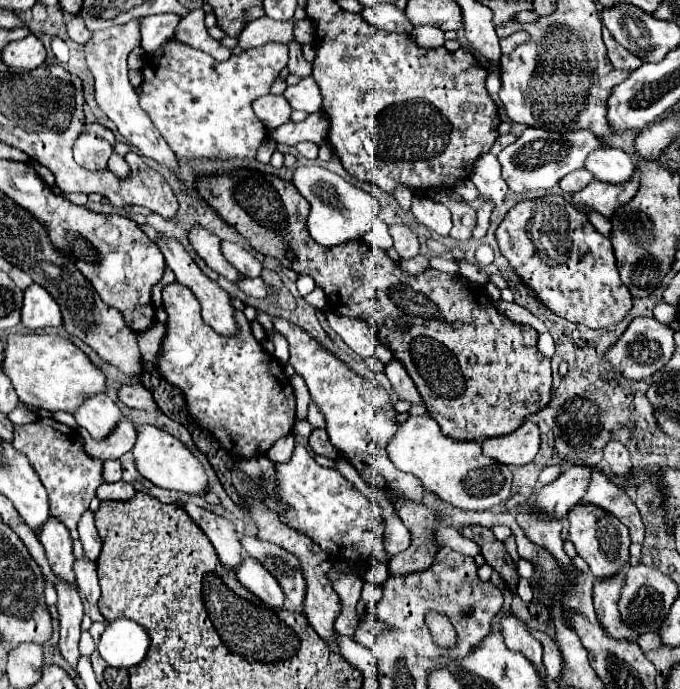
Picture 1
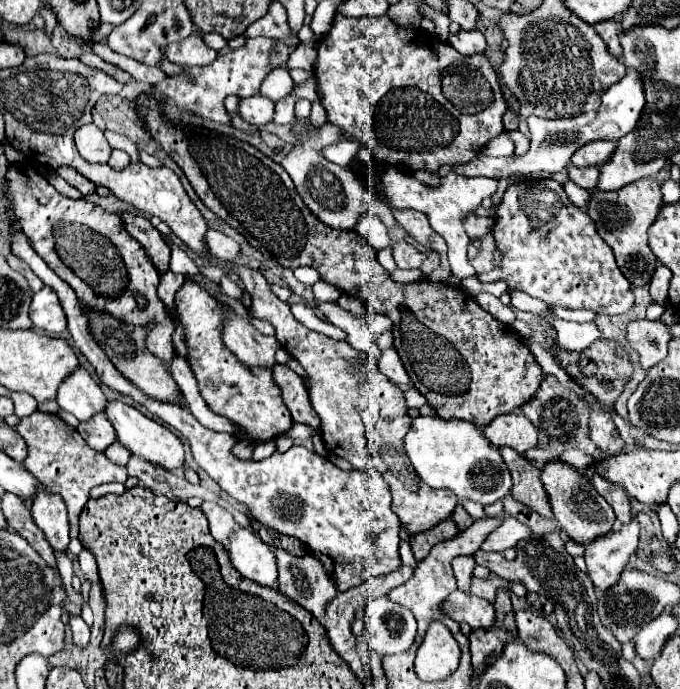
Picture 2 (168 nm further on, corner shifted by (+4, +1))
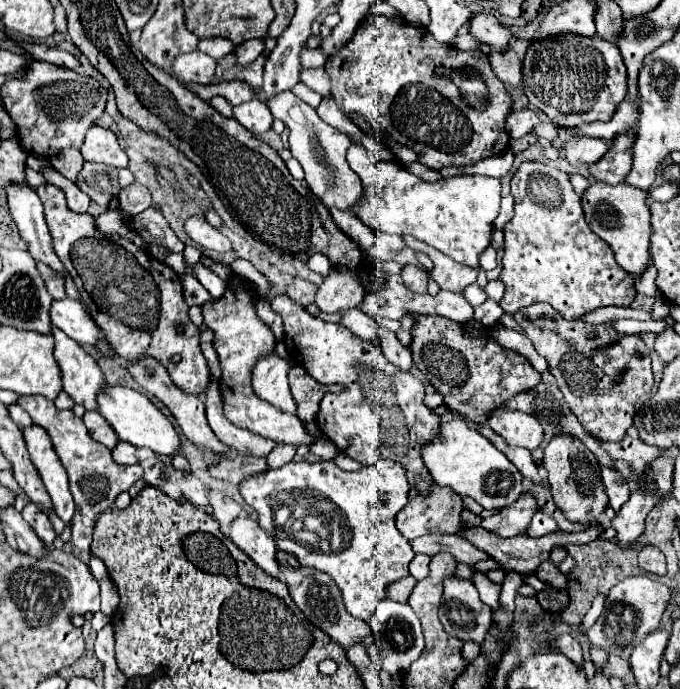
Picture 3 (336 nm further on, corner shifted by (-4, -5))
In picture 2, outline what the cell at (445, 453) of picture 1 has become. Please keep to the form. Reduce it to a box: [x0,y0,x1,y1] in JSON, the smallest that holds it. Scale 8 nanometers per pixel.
[404,417,510,505]

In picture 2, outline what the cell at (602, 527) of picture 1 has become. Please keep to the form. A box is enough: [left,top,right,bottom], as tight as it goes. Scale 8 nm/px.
[542,461,616,545]

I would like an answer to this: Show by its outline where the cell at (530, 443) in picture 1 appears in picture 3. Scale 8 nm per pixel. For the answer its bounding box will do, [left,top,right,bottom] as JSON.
[486,407,542,451]

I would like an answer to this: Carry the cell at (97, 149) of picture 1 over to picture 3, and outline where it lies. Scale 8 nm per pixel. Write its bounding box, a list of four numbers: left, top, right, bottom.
[80,127,128,167]

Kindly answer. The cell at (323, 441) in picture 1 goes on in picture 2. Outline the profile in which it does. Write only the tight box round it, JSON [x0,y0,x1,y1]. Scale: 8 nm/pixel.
[272,363,322,433]

